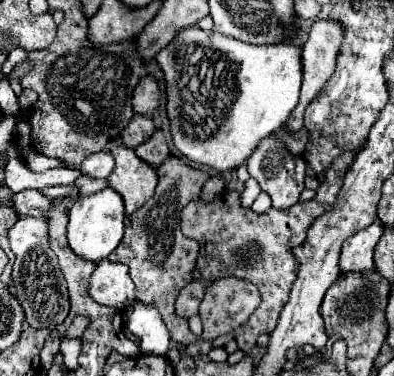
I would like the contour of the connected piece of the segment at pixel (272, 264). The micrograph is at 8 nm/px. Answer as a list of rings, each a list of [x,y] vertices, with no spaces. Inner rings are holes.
[[[341,154],[333,160],[331,168],[325,172],[325,178],[321,180],[317,188],[317,200],[309,202],[297,202],[289,210],[275,210],[271,208],[265,214],[255,214],[249,208],[243,208],[239,204],[237,192],[223,192],[219,194],[211,204],[201,204],[199,200],[187,204],[181,212],[181,232],[185,232],[189,238],[197,240],[201,250],[197,258],[197,268],[201,272],[201,278],[191,282],[181,290],[175,302],[175,310],[179,316],[193,316],[199,310],[199,304],[205,294],[205,280],[217,280],[225,276],[235,276],[247,282],[255,282],[255,286],[261,292],[261,304],[259,308],[249,316],[247,326],[239,326],[229,336],[237,342],[241,350],[247,354],[257,346],[259,334],[271,334],[277,326],[279,314],[283,306],[289,300],[291,286],[297,278],[297,258],[293,256],[293,248],[301,246],[305,242],[309,226],[315,222],[319,214],[329,210],[343,186],[343,176],[353,162],[355,154]]]

